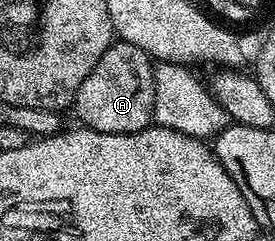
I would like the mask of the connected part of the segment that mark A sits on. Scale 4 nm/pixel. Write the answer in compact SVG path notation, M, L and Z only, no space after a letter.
M122 41L112 42L109 49L93 65L93 73L81 81L81 89L77 89L73 112L80 119L82 126L89 131L100 131L110 135L128 135L152 126L155 117L155 67L150 55L146 55L137 45Z

